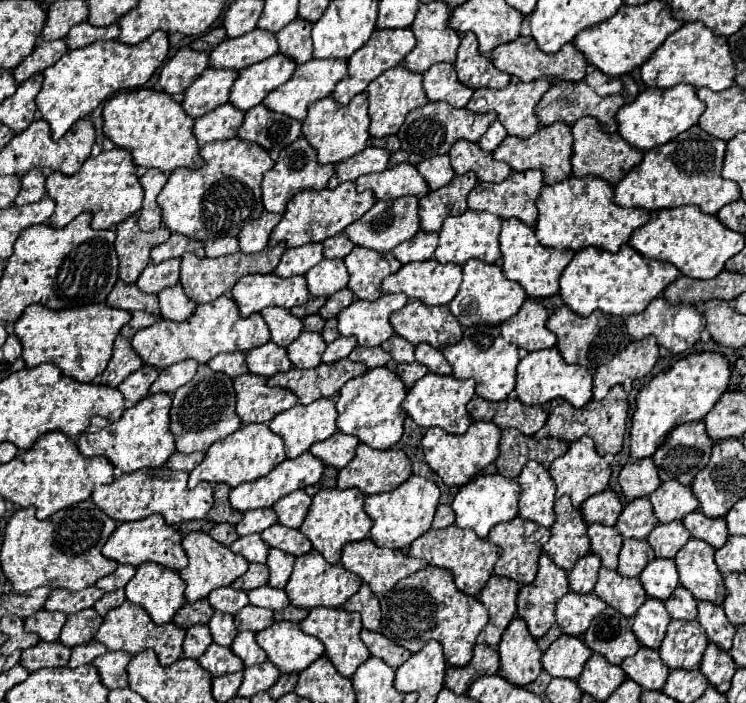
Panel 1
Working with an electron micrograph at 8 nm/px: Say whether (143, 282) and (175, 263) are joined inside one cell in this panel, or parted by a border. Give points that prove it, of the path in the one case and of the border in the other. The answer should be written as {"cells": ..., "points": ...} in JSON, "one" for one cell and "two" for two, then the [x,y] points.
{"cells":"one","points":[[149,282]]}

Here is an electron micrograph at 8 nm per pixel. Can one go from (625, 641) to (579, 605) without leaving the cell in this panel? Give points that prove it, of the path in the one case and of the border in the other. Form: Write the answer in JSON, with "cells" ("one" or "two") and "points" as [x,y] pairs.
{"cells":"two","points":[[582,637],[589,629],[595,616],[603,612],[608,605]]}

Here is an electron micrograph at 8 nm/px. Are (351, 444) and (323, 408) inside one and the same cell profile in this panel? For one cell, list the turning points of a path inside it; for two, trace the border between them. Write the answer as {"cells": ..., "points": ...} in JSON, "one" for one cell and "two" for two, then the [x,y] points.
{"cells":"two","points":[[309,451],[309,448],[314,443],[319,443],[321,440],[326,440],[327,438],[329,438],[329,436],[332,436],[338,429]]}

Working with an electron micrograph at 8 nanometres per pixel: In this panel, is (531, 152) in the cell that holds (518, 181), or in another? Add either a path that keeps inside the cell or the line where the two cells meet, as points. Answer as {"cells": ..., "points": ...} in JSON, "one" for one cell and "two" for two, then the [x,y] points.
{"cells":"two","points":[[514,171],[524,172],[525,170],[539,169],[543,173],[544,185]]}

